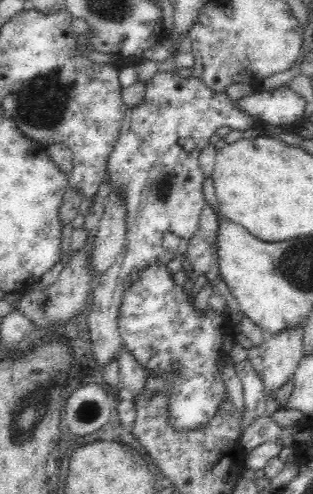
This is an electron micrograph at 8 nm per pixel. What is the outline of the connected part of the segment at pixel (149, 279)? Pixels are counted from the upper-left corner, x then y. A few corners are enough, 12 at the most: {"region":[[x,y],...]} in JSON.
{"region":[[167,265],[140,271],[118,309],[121,341],[173,373],[174,429],[228,400],[218,360],[235,328],[194,310]]}

